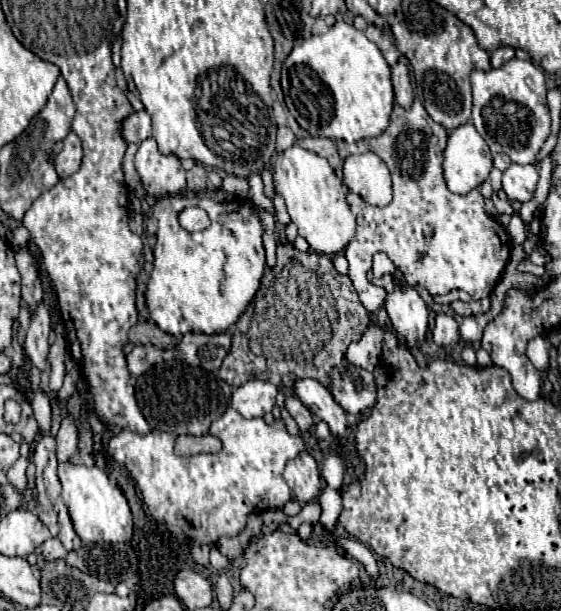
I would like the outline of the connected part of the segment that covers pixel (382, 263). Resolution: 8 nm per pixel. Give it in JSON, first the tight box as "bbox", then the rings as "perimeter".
{"bbox":[374,255,396,275],"perimeter":[[[378,255],[378,257],[374,257],[374,275],[394,275],[396,273],[396,267],[394,267],[394,263],[388,259],[388,257],[382,257],[382,255]]]}

